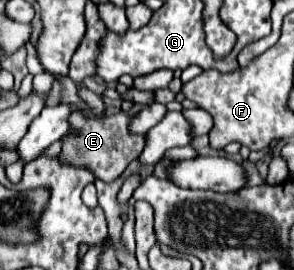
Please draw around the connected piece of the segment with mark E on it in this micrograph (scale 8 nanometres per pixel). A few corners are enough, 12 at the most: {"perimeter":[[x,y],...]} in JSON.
{"perimeter":[[135,113],[69,115],[61,159],[115,181],[145,147]]}

